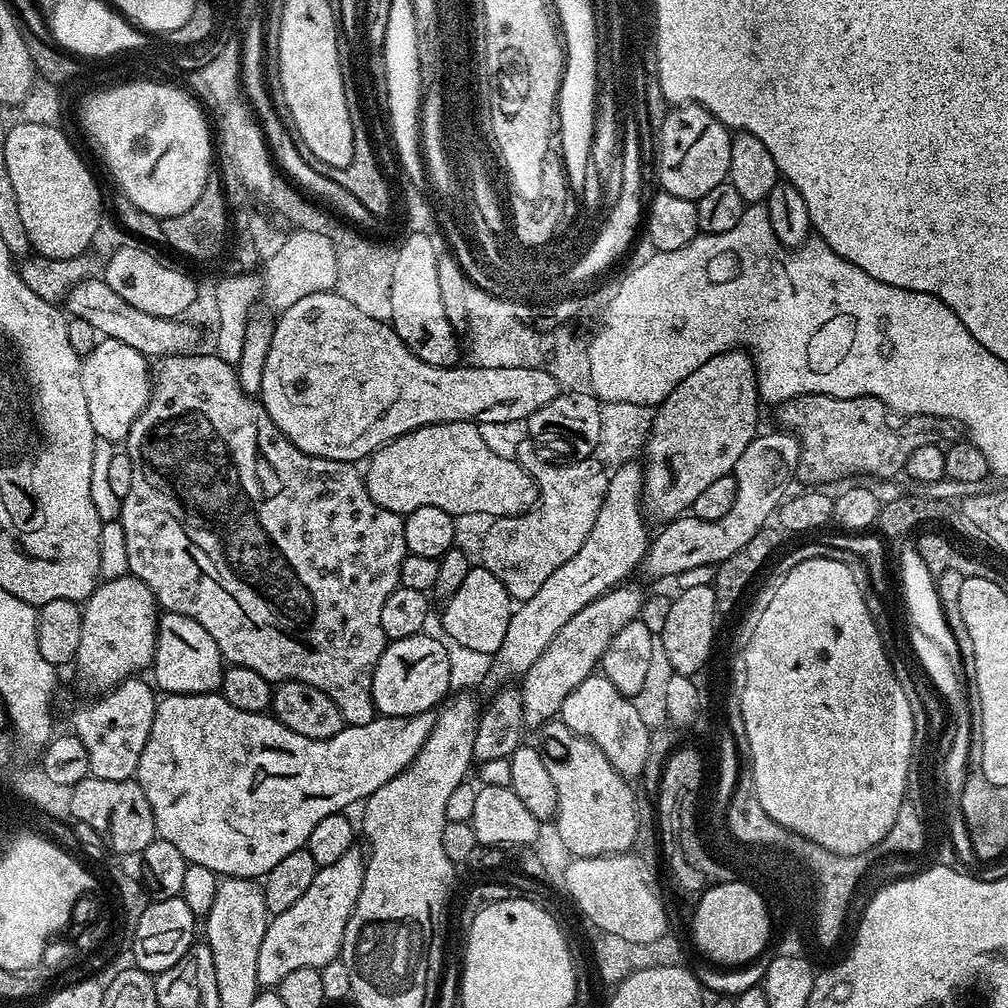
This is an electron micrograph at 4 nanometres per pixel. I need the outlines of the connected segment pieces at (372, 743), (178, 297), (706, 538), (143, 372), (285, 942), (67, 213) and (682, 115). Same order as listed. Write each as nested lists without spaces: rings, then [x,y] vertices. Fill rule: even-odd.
[[[219,691],[207,692],[206,694],[164,694],[157,699],[156,709],[154,710],[154,726],[150,726],[150,738],[146,738],[146,747],[142,750],[142,758],[138,758],[138,770],[134,779],[142,786],[142,790],[146,794],[146,802],[150,802],[150,810],[154,810],[154,822],[156,823],[156,835],[161,840],[171,842],[178,851],[182,853],[182,858],[187,860],[189,864],[197,864],[198,866],[206,866],[206,870],[214,870],[216,875],[221,878],[229,876],[237,876],[243,880],[253,878],[263,878],[267,876],[270,870],[274,870],[274,866],[278,866],[278,862],[282,862],[282,858],[287,858],[290,854],[294,854],[294,850],[305,847],[307,845],[310,834],[314,830],[314,826],[318,826],[318,822],[322,822],[322,818],[330,818],[330,814],[335,812],[344,812],[348,810],[351,804],[359,805],[374,794],[374,790],[381,788],[386,782],[393,780],[399,772],[409,768],[412,759],[416,757],[422,750],[422,746],[426,742],[426,738],[430,738],[430,734],[436,725],[437,713],[435,711],[423,712],[422,714],[414,714],[413,716],[381,716],[377,715],[376,719],[366,722],[366,726],[346,726],[338,734],[334,734],[334,738],[329,740],[315,740],[314,738],[302,738],[302,734],[294,734],[294,730],[290,730],[286,726],[282,726],[282,722],[278,722],[276,717],[263,712],[247,712],[246,710],[238,710],[238,706],[230,706],[230,702],[226,702],[226,698],[220,695]]]
[[[139,243],[124,244],[112,252],[102,272],[102,279],[119,294],[125,302],[130,302],[138,310],[145,314],[154,314],[162,318],[180,318],[184,311],[196,300],[196,284],[180,268],[171,268],[163,264],[152,252],[147,252],[147,247]]]
[[[787,430],[775,431],[761,431],[752,439],[750,446],[742,450],[742,458],[738,458],[734,469],[736,497],[730,511],[717,520],[703,520],[685,514],[667,521],[661,527],[664,529],[651,537],[642,572],[660,580],[663,576],[675,578],[683,571],[697,569],[698,566],[719,566],[726,562],[726,558],[738,554],[738,550],[742,550],[742,546],[746,546],[758,530],[769,527],[771,520],[768,519],[777,515],[780,505],[789,495],[792,479],[797,479],[800,467],[800,437]]]
[[[100,338],[97,339],[94,350],[90,350],[87,356],[83,357],[80,373],[82,390],[86,393],[86,406],[90,409],[90,422],[94,426],[97,437],[113,442],[127,441],[130,426],[136,421],[138,414],[142,414],[142,410],[148,404],[149,396],[152,395],[149,357],[134,350],[134,346],[126,346],[126,342]]]
[[[353,846],[338,858],[338,862],[330,862],[330,866],[317,868],[314,882],[306,886],[306,894],[294,902],[282,914],[272,916],[268,921],[268,929],[262,938],[262,946],[258,949],[258,982],[265,989],[275,989],[293,970],[303,968],[324,968],[340,955],[342,938],[346,934],[346,922],[350,922],[350,914],[358,902],[358,894],[362,894],[362,878],[364,877],[364,861],[366,859],[359,847]]]
[[[19,123],[7,129],[5,158],[33,249],[50,260],[83,256],[100,228],[100,188],[59,127]]]
[[[682,104],[671,109],[672,113],[658,124],[656,138],[656,175],[663,191],[678,194],[678,198],[700,200],[702,194],[714,190],[714,186],[725,183],[730,170],[730,146],[733,133],[724,125],[723,119],[703,104]]]

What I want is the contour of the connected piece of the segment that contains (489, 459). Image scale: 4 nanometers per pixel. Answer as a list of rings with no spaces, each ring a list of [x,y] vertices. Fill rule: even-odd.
[[[471,420],[431,424],[407,432],[373,452],[366,467],[370,498],[391,512],[407,514],[418,510],[418,506],[438,506],[453,518],[499,518],[523,516],[538,503],[536,481],[524,465],[494,454]]]

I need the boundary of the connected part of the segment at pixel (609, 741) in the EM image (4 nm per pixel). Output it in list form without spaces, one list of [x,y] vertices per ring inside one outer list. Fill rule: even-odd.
[[[593,674],[586,678],[586,682],[578,682],[578,686],[570,690],[566,702],[562,702],[558,718],[566,726],[570,726],[574,734],[594,742],[594,746],[598,746],[598,750],[602,750],[602,754],[610,758],[621,776],[643,777],[646,750],[650,746],[650,729],[646,726],[642,714],[638,714],[633,701],[623,696],[617,686],[610,682],[610,678],[603,674]]]

